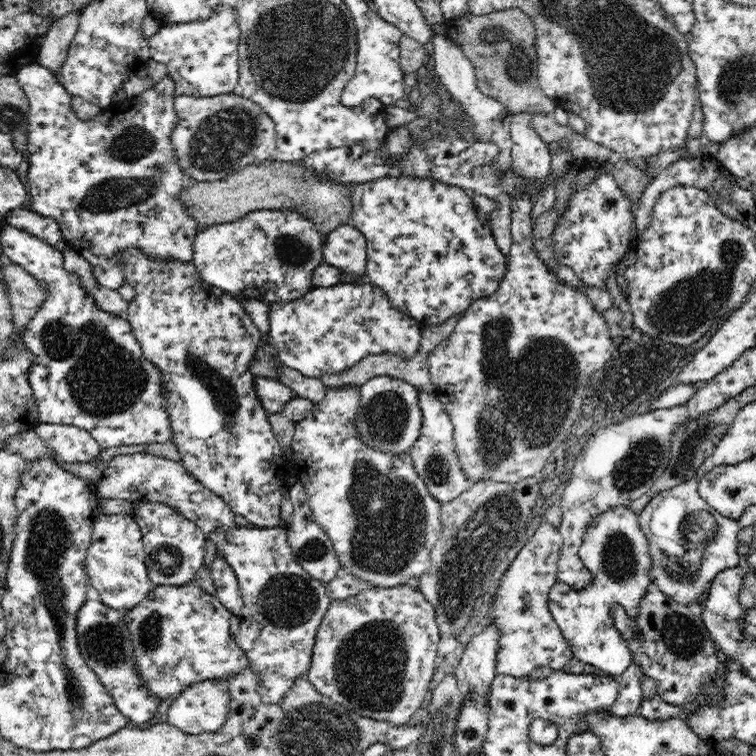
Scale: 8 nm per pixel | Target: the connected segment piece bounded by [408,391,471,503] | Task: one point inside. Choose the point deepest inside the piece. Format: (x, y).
(434, 456)

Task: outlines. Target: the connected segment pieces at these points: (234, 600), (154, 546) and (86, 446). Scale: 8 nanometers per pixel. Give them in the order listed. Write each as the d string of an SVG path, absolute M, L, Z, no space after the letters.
M216 557L209 568L216 589L215 596L228 612L232 615L240 615L244 604L236 573L224 557Z
M134 503L132 518L142 531L145 545L147 575L154 586L180 586L194 582L194 576L203 565L205 544L208 539L195 522L162 503Z
M38 423L34 429L46 446L64 462L94 462L100 456L101 448L93 436L74 425Z

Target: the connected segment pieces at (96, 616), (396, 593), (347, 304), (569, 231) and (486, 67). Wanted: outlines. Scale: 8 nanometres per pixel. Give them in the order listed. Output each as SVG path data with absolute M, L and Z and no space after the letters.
M86 600L77 616L79 649L88 667L98 676L114 699L116 707L124 713L132 726L150 721L160 703L159 698L147 693L142 677L136 669L132 640L128 626L124 623L124 614L105 606L101 601Z
M414 583L390 588L370 587L358 596L331 600L316 634L311 668L306 679L316 687L318 693L357 715L385 720L393 727L409 725L410 720L420 713L420 704L430 691L440 640L435 609L424 594L414 587Z
M359 279L354 283L339 283L328 288L314 287L303 297L293 301L269 303L269 336L282 365L296 369L304 376L319 378L324 374L342 372L372 354L395 354L412 358L421 340L420 325L392 306L387 296L375 284Z
M610 173L602 174L592 184L582 190L576 190L568 199L567 209L557 218L552 235L552 253L562 266L569 266L585 286L610 293L614 308L630 315L630 303L626 301L626 292L616 281L618 259L622 259L630 250L632 225L634 222L632 204L625 192L618 188Z
M510 8L485 15L466 13L446 21L446 36L454 41L473 64L477 85L486 95L501 102L512 116L527 113L534 117L553 113L557 103L538 89L535 26L522 10Z

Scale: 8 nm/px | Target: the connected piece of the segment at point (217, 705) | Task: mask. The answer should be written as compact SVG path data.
M206 680L196 682L172 702L168 709L167 722L188 735L200 735L218 731L226 722L229 712L231 696L228 688L228 680Z

